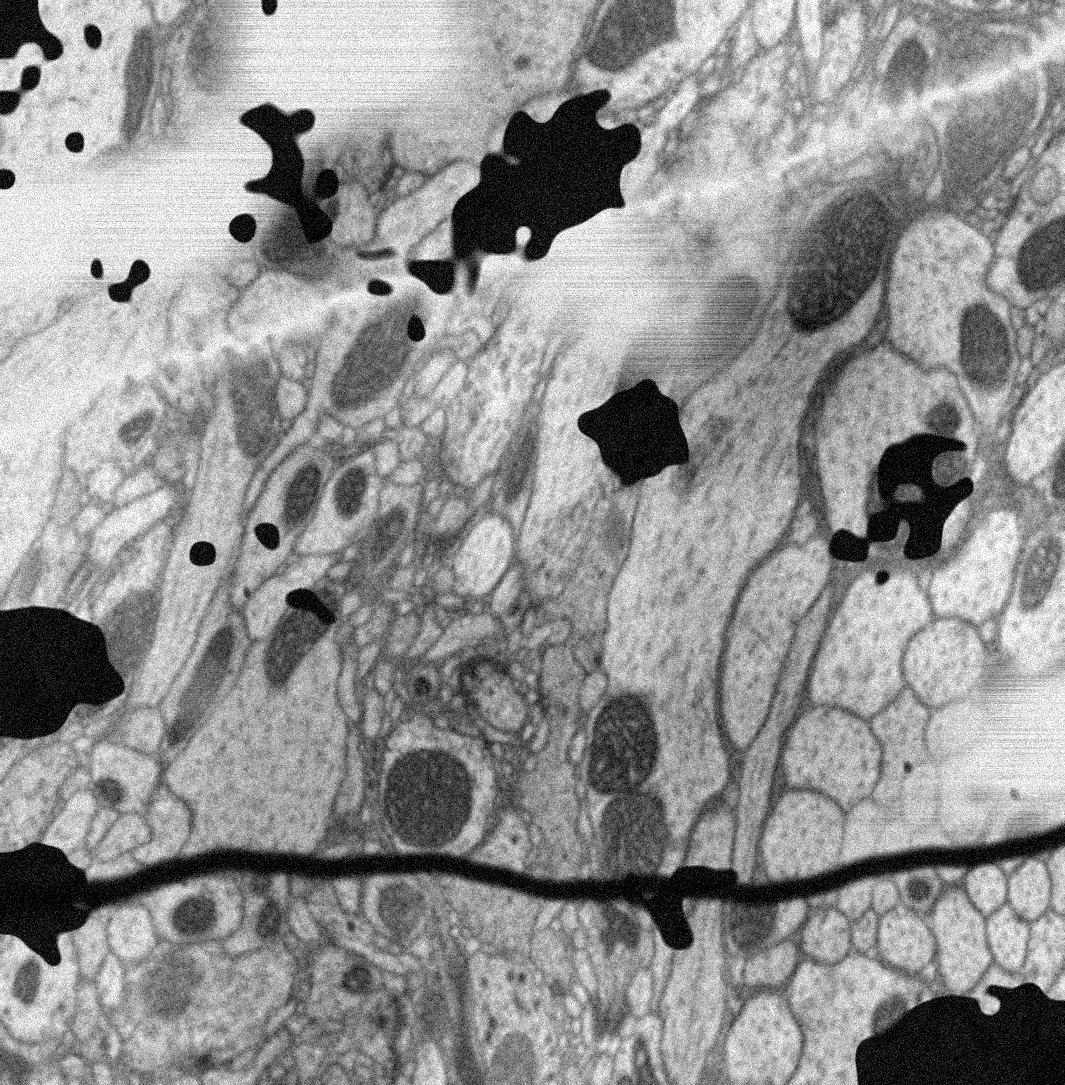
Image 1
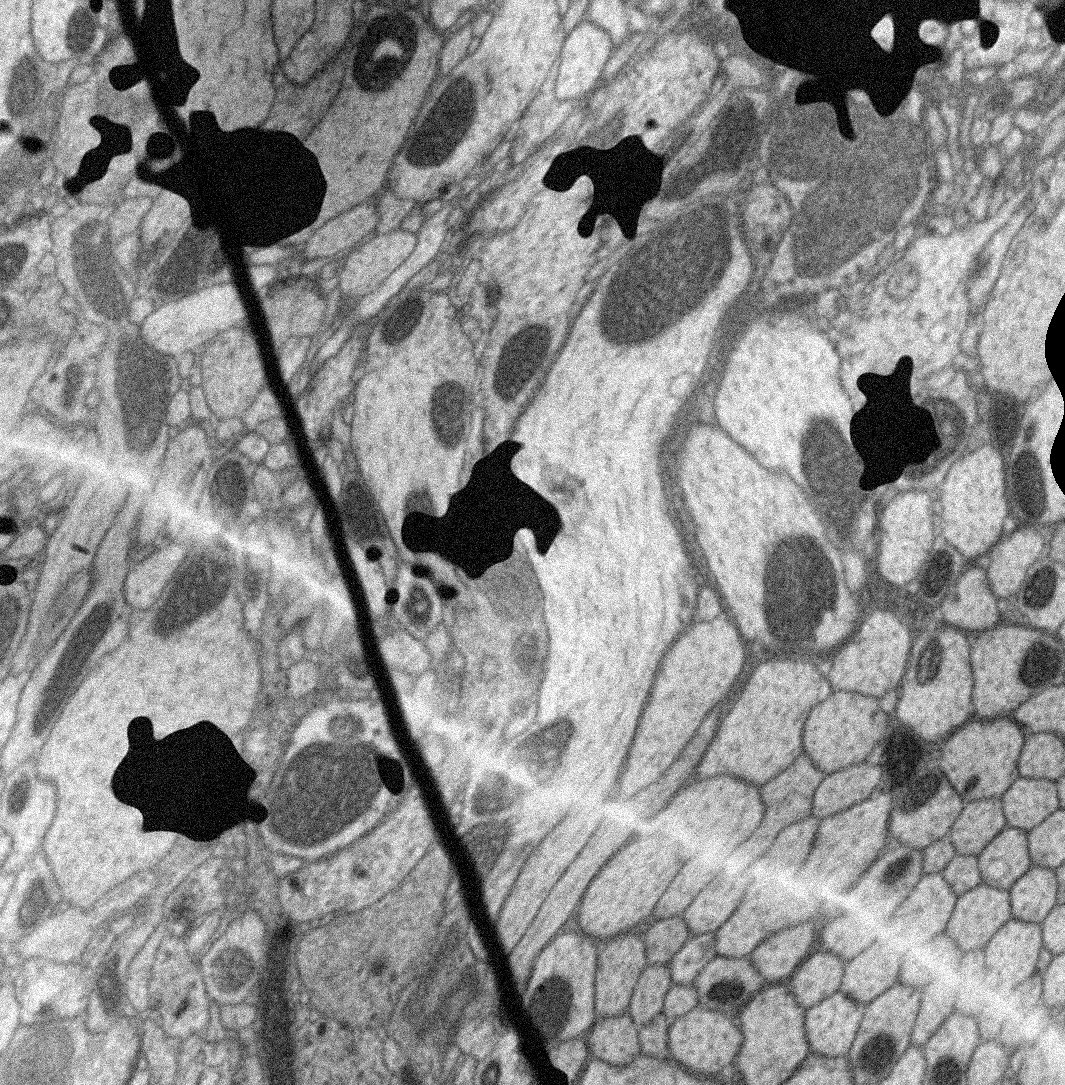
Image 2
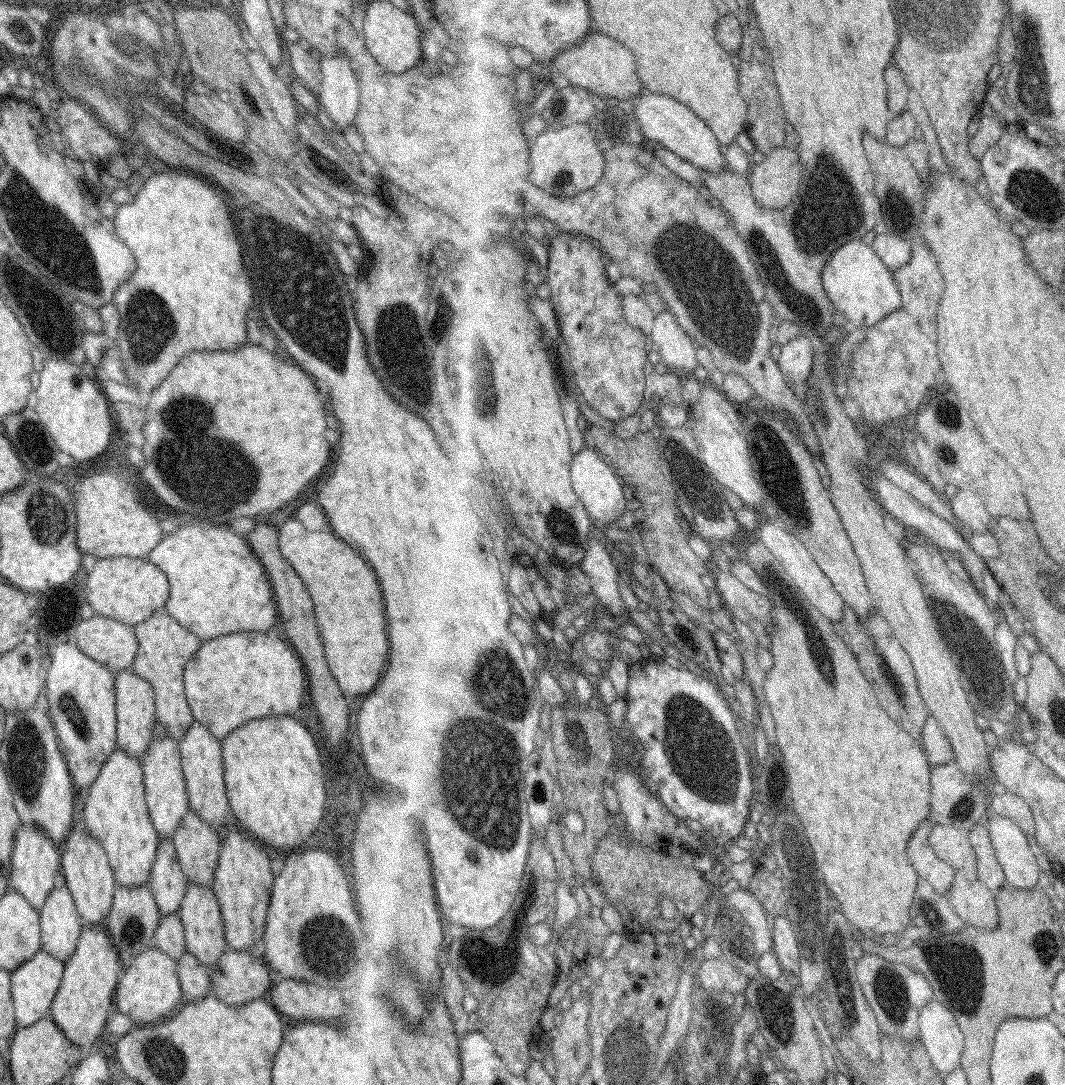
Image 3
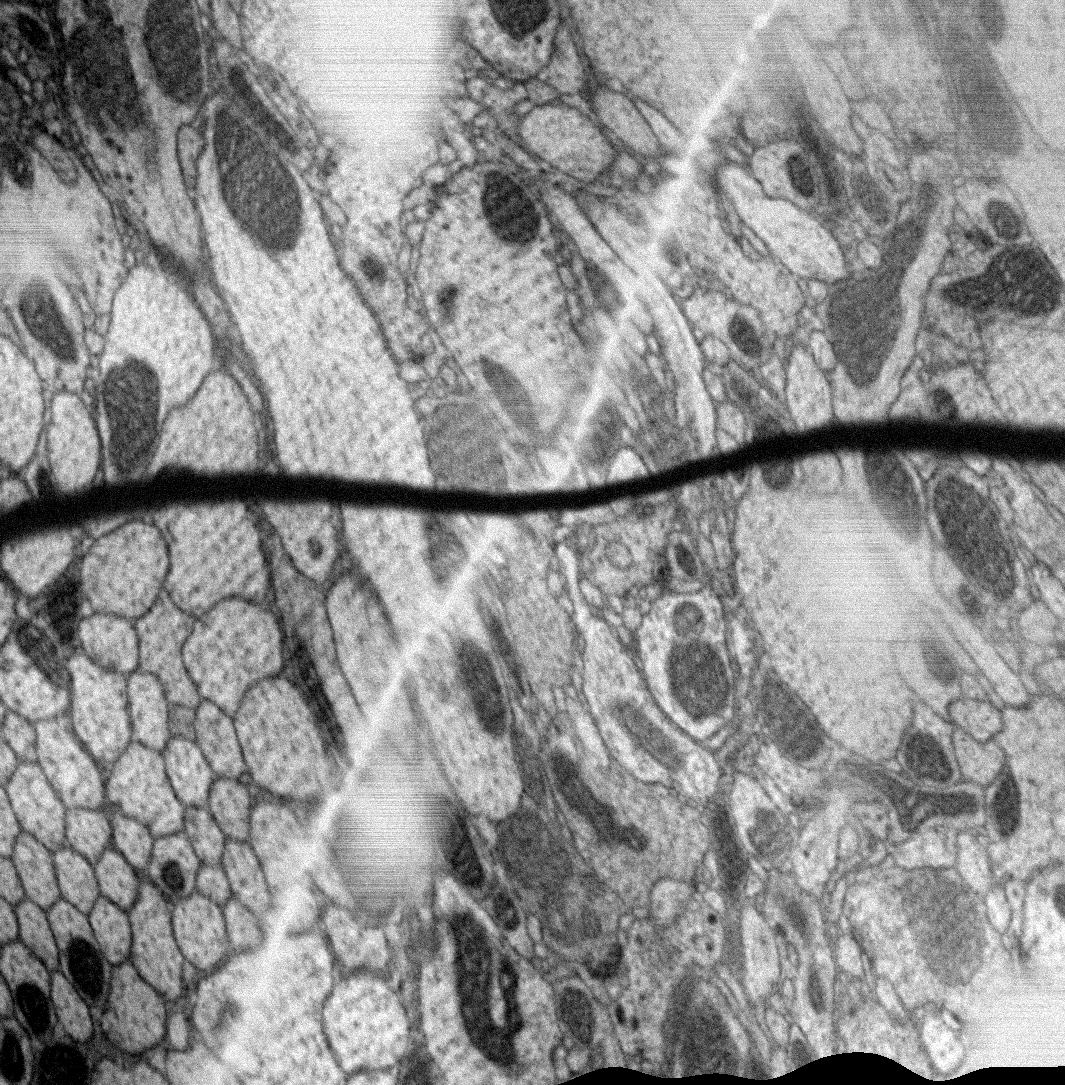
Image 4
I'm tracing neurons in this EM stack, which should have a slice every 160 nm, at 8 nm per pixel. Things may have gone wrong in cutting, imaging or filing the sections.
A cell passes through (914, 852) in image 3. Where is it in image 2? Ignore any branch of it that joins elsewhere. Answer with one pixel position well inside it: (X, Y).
(26, 804)

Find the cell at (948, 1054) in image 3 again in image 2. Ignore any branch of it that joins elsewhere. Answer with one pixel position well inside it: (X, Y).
(0, 1020)

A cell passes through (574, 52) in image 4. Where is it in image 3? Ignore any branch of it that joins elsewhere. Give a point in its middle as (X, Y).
(566, 107)

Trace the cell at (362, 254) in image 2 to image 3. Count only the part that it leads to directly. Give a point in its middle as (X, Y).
(566, 159)

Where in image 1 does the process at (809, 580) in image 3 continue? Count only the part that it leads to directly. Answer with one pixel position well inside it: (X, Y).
(264, 610)

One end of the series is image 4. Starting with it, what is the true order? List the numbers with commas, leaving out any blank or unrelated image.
4, 2, 1, 3

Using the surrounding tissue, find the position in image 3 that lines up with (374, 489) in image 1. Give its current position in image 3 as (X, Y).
(705, 432)

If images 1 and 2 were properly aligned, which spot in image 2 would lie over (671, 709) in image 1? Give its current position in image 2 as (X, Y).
(581, 750)

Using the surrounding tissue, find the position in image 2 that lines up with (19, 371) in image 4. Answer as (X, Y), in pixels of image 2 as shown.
(959, 489)

